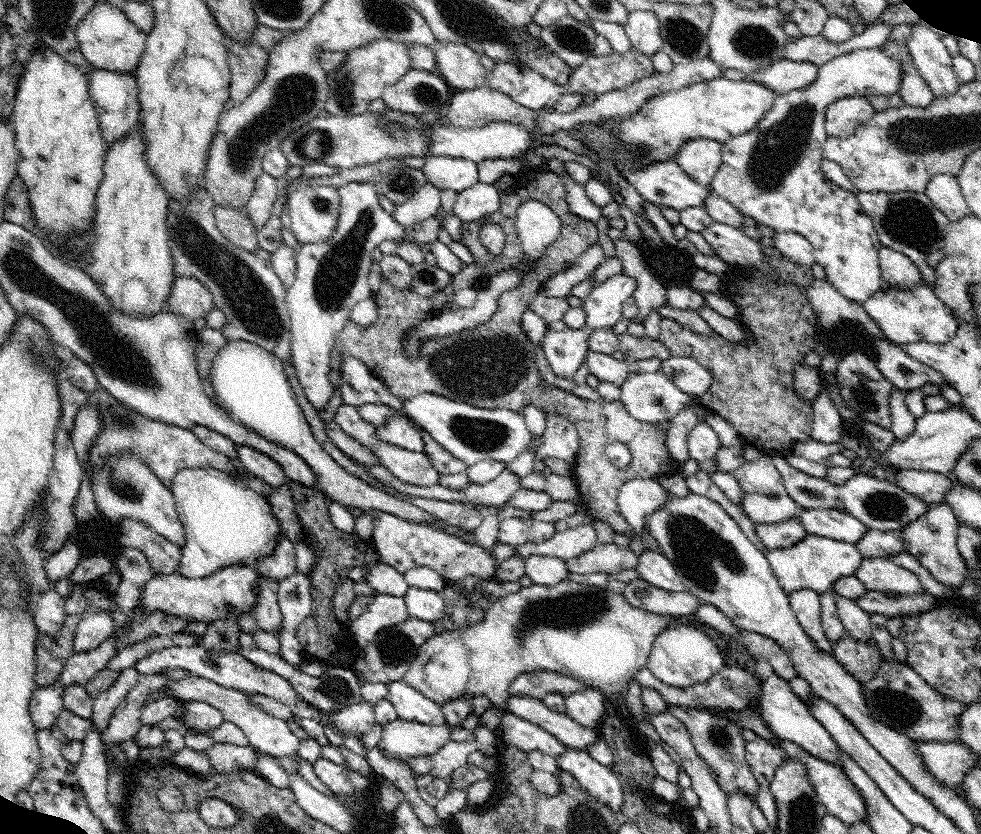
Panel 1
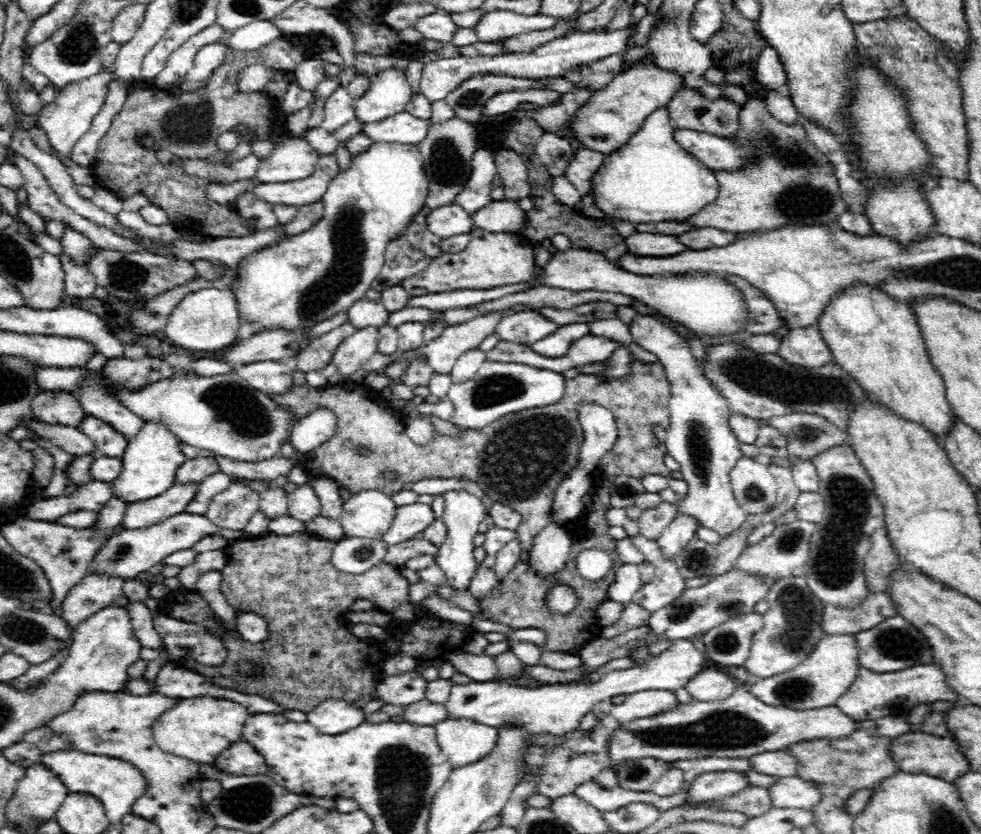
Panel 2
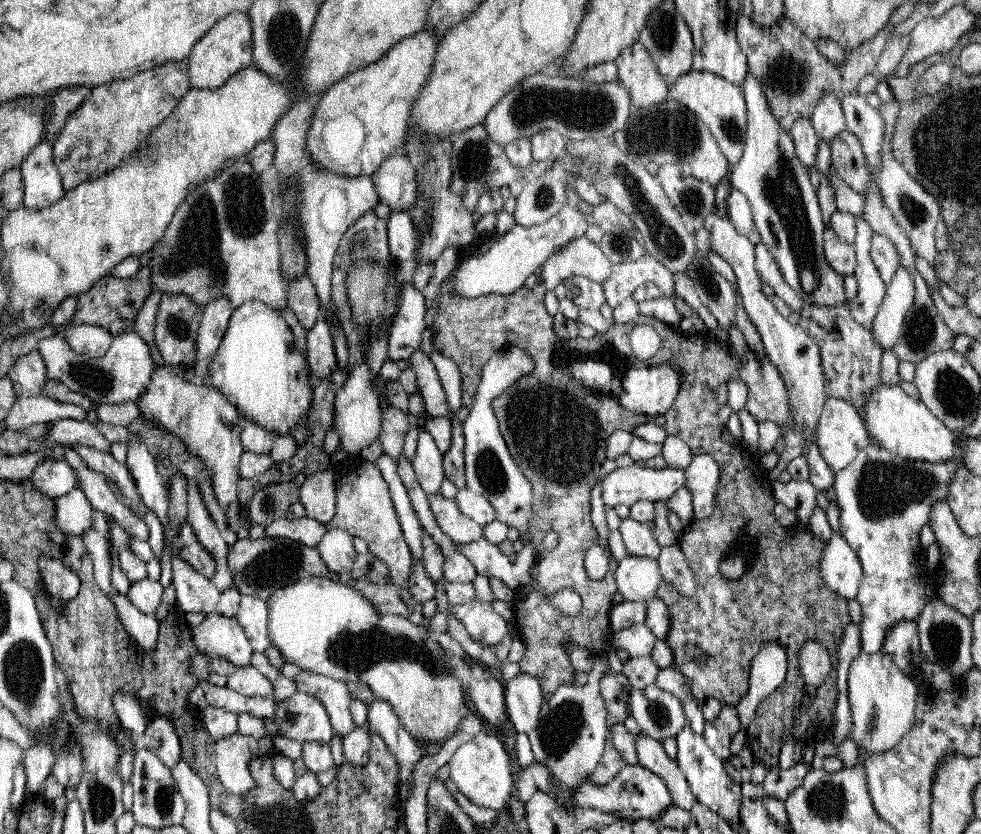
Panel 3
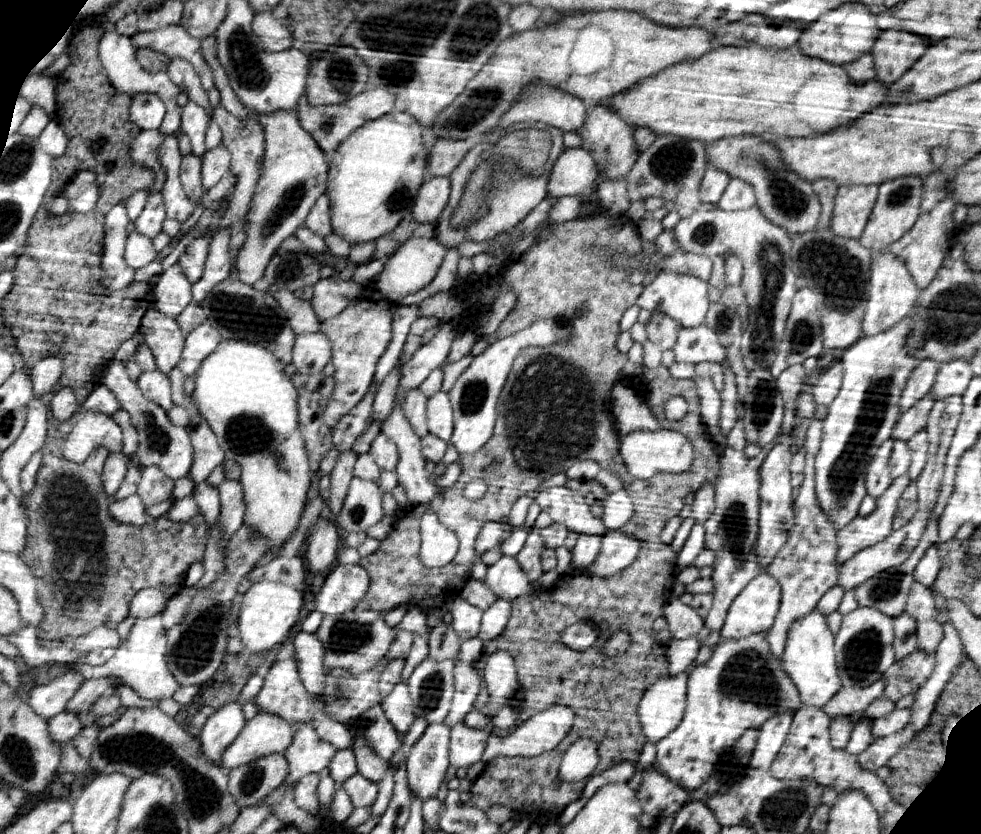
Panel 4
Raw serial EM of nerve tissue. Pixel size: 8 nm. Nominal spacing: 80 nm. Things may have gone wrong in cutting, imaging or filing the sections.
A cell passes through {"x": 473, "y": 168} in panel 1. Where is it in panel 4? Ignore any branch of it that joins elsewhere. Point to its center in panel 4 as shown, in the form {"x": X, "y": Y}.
{"x": 694, "y": 346}

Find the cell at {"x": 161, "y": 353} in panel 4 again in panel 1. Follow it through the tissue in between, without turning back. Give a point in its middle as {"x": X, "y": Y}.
{"x": 402, "y": 739}

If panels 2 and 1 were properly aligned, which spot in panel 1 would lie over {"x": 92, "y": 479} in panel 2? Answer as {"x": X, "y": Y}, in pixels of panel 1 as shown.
{"x": 861, "y": 584}

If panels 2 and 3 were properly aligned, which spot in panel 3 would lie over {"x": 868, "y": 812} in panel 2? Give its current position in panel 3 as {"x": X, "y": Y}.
{"x": 834, "y": 27}

